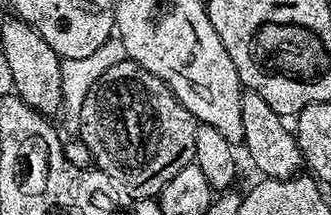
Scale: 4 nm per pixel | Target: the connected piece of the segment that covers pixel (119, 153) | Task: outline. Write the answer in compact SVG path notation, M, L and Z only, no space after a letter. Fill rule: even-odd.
M127 60L116 63L108 71L103 72L101 78L86 93L85 103L81 108L78 136L86 144L86 148L90 148L95 169L113 178L125 195L133 199L155 199L160 189L170 180L174 180L174 176L178 176L182 168L193 165L194 136L197 125L195 116L176 99L174 92L166 83L158 80L158 76L146 72L146 68L142 68L137 62ZM122 76L140 76L152 90L152 96L156 98L154 104L160 114L156 132L150 132L150 134L148 132L114 132L118 114L114 110L114 104L112 104L114 100L110 92L114 92L112 90L114 82L120 82L118 78ZM104 118L108 120L106 128L104 128Z

